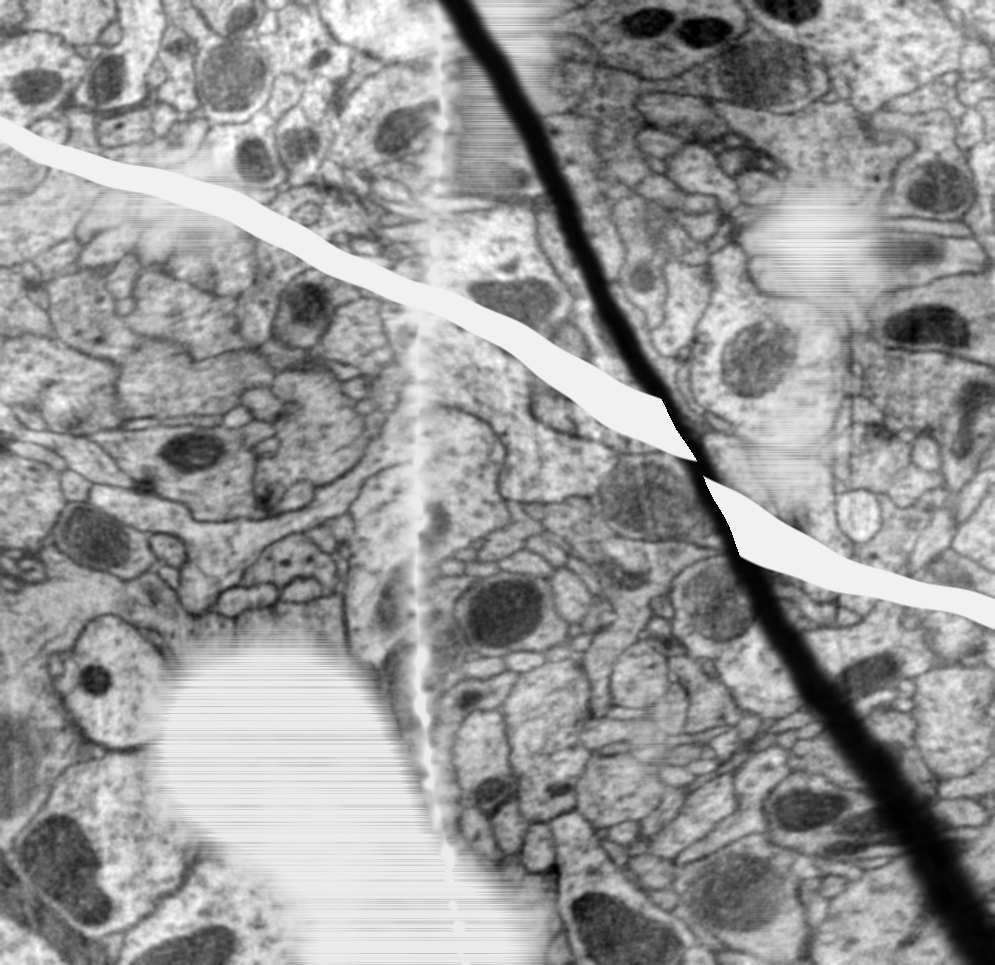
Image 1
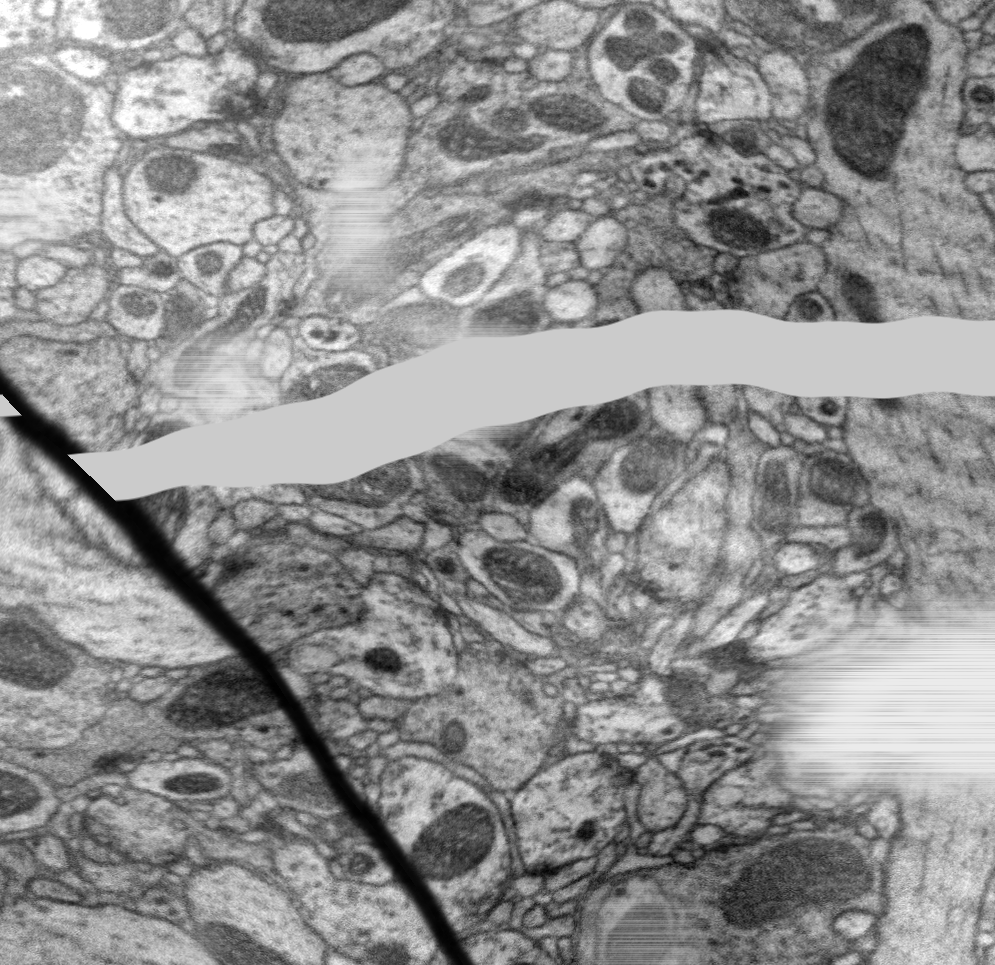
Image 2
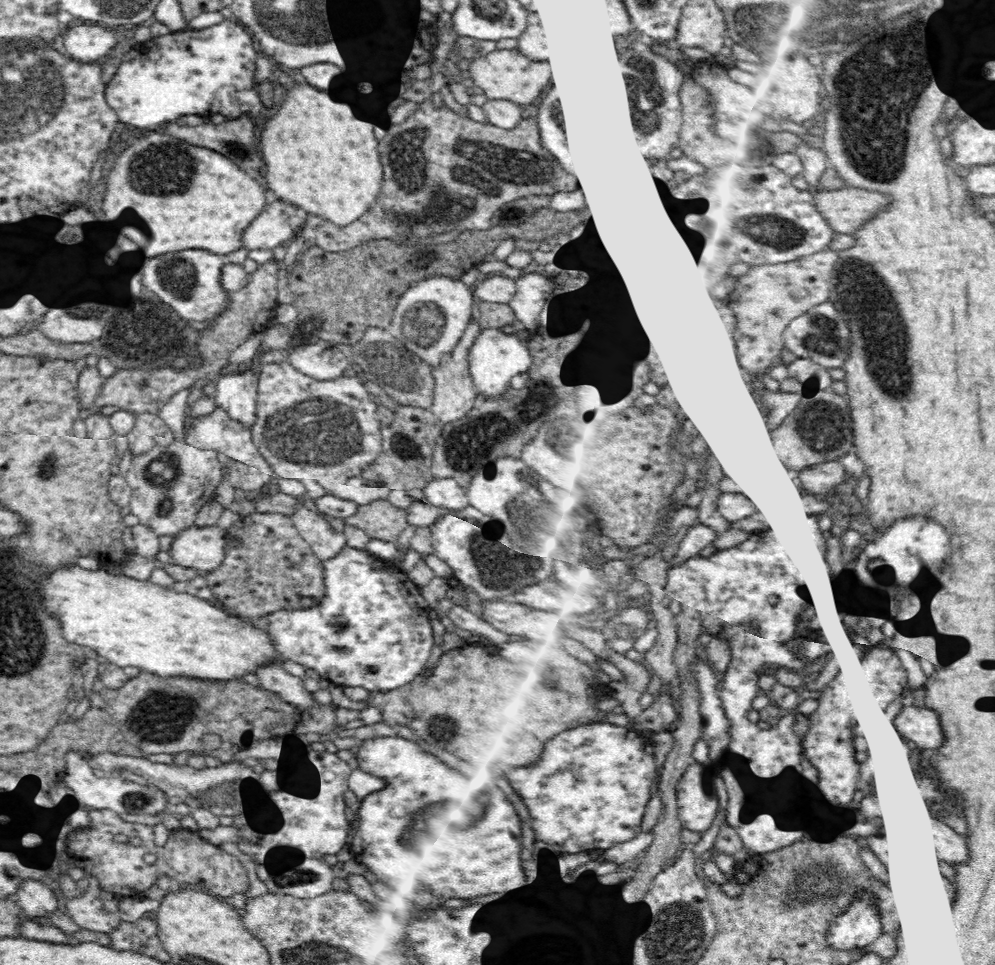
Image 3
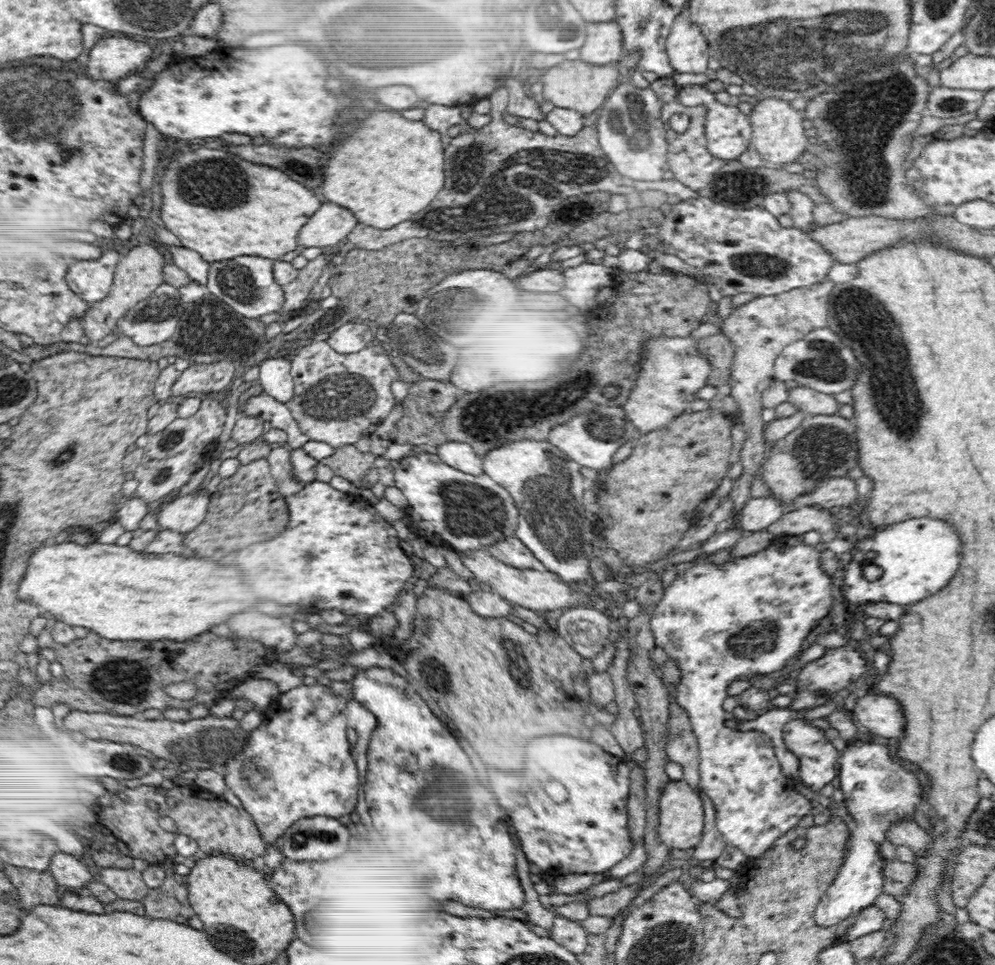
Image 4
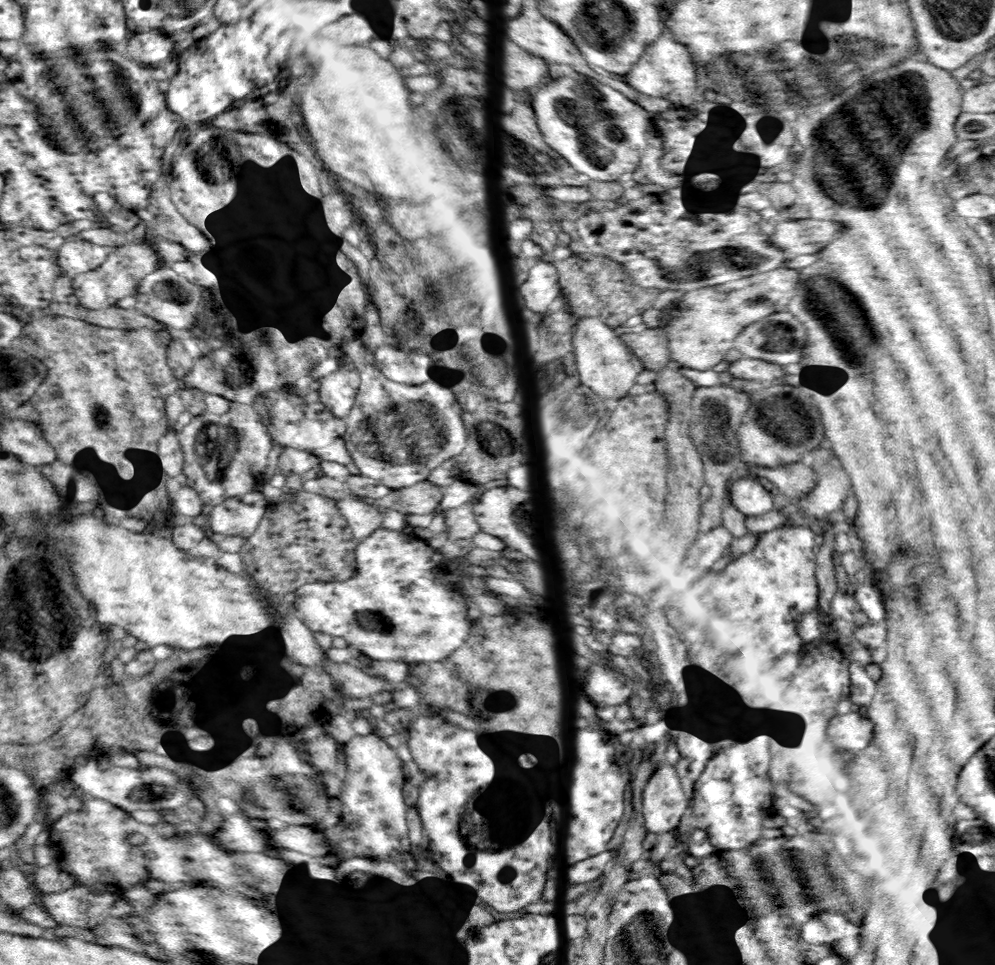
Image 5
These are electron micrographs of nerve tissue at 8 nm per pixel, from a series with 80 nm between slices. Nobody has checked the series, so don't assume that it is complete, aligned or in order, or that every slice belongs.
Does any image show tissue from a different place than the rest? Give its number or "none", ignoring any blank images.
1

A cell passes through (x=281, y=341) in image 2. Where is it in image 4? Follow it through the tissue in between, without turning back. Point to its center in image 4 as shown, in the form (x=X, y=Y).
(x=275, y=376)

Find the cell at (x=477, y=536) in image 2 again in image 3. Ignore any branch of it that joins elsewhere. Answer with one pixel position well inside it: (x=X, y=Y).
(x=494, y=560)

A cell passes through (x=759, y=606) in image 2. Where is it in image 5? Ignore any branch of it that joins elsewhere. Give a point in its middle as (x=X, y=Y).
(x=706, y=548)

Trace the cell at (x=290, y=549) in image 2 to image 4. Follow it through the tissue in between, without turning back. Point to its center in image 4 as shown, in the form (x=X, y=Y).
(x=241, y=515)

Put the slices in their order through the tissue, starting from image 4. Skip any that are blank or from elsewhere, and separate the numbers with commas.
4, 3, 5, 2

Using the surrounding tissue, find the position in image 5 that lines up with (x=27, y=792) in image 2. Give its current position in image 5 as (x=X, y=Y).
(x=1, y=804)

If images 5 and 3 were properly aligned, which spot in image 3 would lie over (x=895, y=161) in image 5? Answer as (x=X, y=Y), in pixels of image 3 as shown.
(x=907, y=118)

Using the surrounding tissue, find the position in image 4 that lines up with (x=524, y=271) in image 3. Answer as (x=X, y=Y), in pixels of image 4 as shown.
(x=580, y=263)

